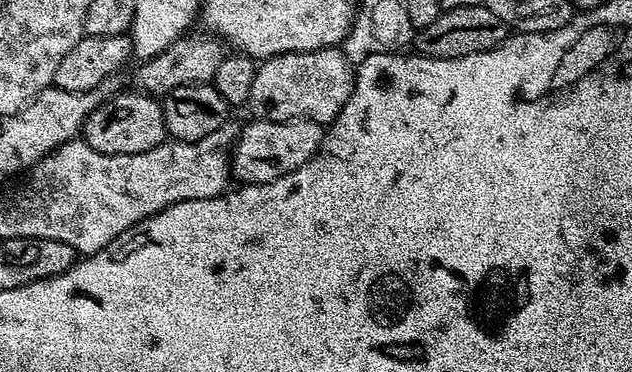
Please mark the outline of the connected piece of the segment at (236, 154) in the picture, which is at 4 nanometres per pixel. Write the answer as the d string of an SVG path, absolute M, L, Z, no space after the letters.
M253 119L252 124L244 124L240 129L239 136L236 137L236 143L232 145L230 153L230 172L233 177L236 176L241 185L245 184L265 184L274 182L274 178L282 178L282 174L290 174L298 170L311 156L314 156L320 144L324 141L325 129L313 120L283 120L274 122L273 120Z

